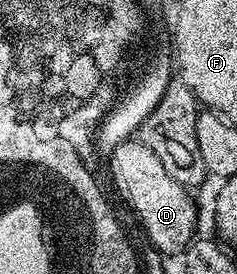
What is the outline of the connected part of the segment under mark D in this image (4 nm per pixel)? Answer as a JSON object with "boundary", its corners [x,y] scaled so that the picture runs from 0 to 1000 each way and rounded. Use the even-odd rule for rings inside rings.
{"boundary":[[[544,511],[506,526],[460,595],[481,650],[477,690],[532,734],[536,759],[582,792],[603,847],[633,865],[629,894],[688,934],[781,931],[806,883],[827,869],[819,836],[835,825],[835,766],[819,755],[814,730],[802,726],[806,697],[743,657],[726,657],[726,642],[709,642],[709,624],[692,617],[692,599],[675,599],[658,555],[641,555],[641,540],[624,540],[591,511]]]}

